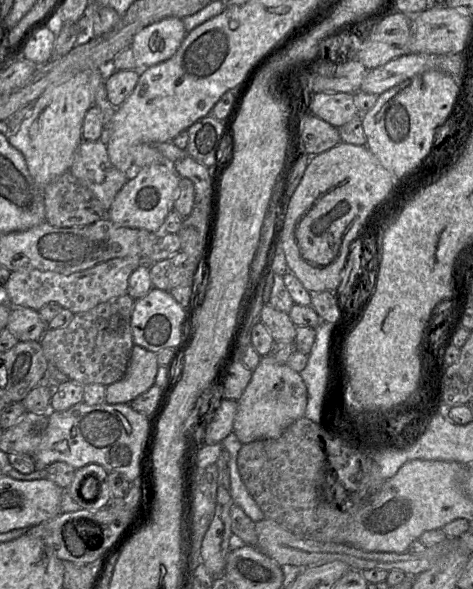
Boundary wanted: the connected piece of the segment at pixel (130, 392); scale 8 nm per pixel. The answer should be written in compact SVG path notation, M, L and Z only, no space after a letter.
M134 344L124 376L106 387L106 403L130 404L155 385L158 368L156 353Z

